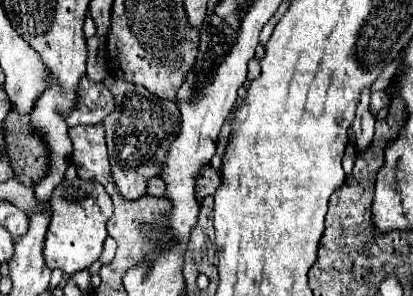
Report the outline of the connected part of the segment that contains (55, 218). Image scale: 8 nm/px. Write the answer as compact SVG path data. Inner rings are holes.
M83 178L63 180L51 196L51 224L45 240L45 262L51 270L61 268L65 274L75 274L89 268L101 256L103 242L107 238L107 222L111 218L113 202L105 188L97 182L87 182Z

